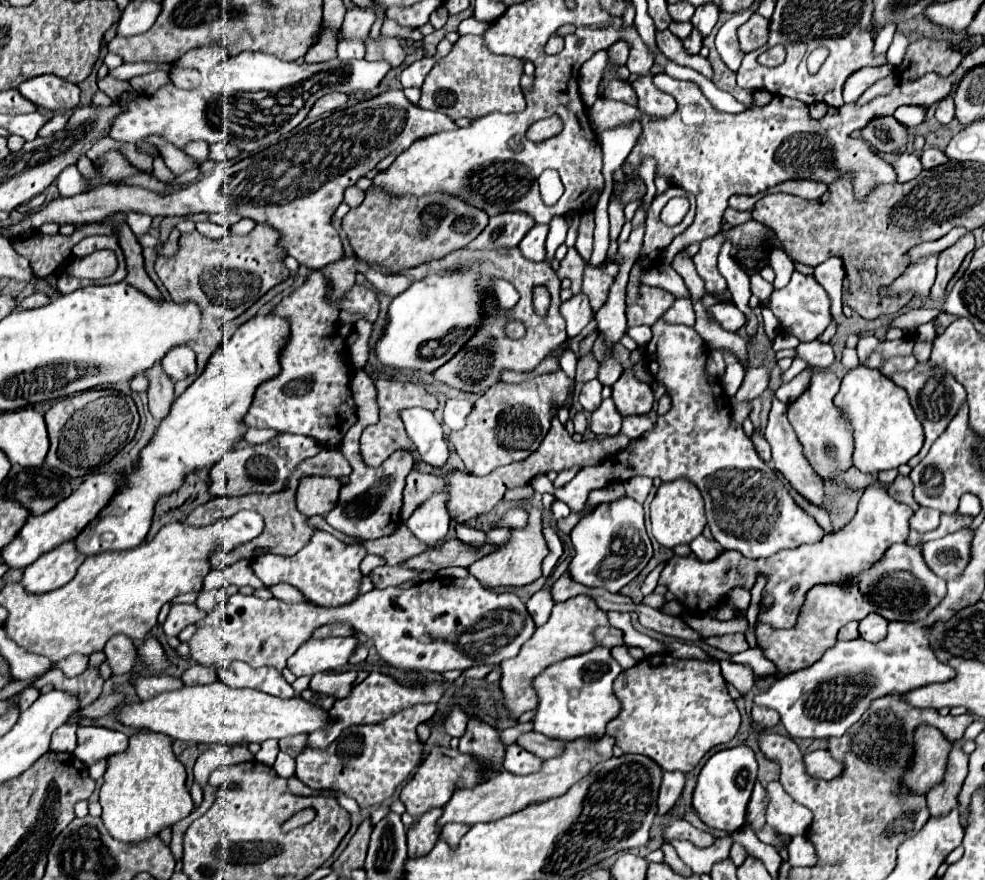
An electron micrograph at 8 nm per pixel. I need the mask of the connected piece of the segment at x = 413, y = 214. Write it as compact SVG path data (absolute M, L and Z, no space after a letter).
M368 188L366 198L358 208L352 208L344 218L342 218L342 230L348 234L350 246L354 254L368 264L378 264L384 268L390 268L392 272L408 270L418 264L438 260L454 250L460 250L468 246L488 224L488 214L482 212L480 208L474 208L466 202L462 202L456 196L450 194L428 194L428 196L390 196L384 188Z

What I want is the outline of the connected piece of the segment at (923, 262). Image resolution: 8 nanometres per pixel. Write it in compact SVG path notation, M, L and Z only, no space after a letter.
M928 254L928 256L918 258L886 290L892 290L892 292L912 290L914 294L928 296L930 288L934 284L934 278L936 278L936 260L938 260L938 254Z

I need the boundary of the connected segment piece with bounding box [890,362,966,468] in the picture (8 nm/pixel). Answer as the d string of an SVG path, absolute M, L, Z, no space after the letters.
M918 362L910 372L898 372L894 376L890 376L890 380L906 390L906 394L910 398L910 404L912 404L918 420L922 422L922 428L924 428L924 434L926 434L922 450L908 462L908 466L914 468L928 454L932 442L942 434L942 430L946 430L948 422L956 416L958 408L966 400L966 392L962 388L962 384L958 384L946 368L938 368L932 362Z

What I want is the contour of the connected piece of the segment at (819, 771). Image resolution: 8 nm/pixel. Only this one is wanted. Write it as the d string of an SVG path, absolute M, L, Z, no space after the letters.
M816 750L816 752L808 752L806 758L806 770L810 776L814 778L822 778L822 780L834 780L838 776L842 776L844 772L844 764L834 760L830 756L828 750Z

